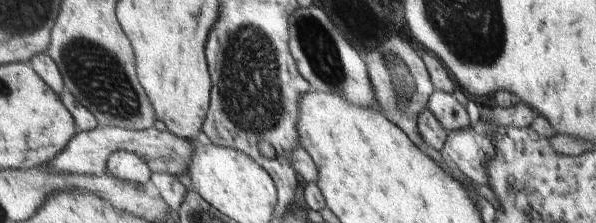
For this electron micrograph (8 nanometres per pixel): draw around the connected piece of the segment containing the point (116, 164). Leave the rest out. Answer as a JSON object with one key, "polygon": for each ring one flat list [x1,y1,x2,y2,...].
{"polygon":[[129,150,113,151,108,158,109,173,127,183,136,183,150,188,151,175,149,164,141,156]]}

